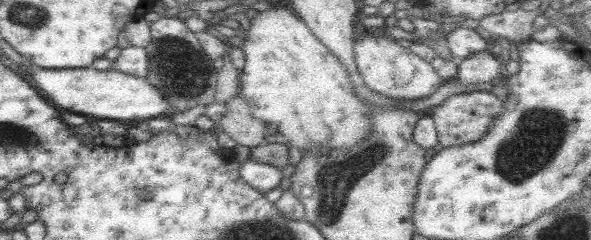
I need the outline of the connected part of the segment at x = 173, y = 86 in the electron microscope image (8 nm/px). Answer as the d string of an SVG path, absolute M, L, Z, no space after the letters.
M161 17L148 23L149 40L145 44L145 53L149 59L147 82L163 93L163 99L169 107L168 115L187 111L199 105L214 104L216 70L202 53L195 34L190 32L181 19Z

